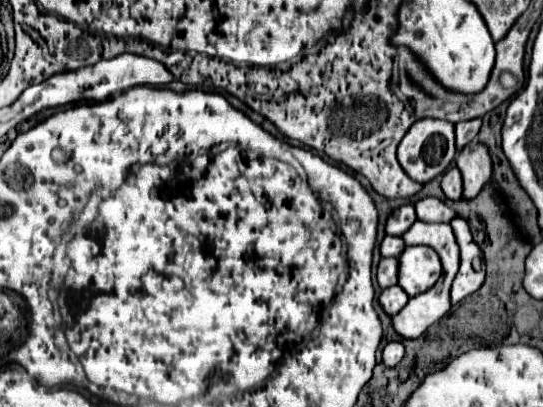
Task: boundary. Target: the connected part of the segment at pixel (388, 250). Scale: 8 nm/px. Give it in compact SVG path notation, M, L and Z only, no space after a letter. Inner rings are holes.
M387 235L381 243L381 255L383 257L399 257L399 253L403 253L403 249L405 249L405 245L403 245L401 237Z

